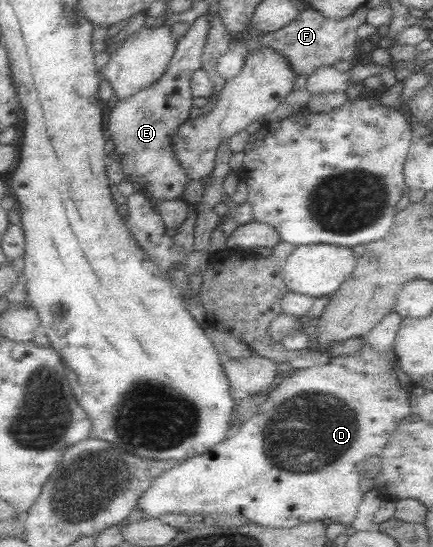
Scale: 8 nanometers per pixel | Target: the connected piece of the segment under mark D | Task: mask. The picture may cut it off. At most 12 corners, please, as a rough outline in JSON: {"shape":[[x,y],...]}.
{"shape":[[396,348],[294,369],[137,505],[351,523],[415,395]]}

